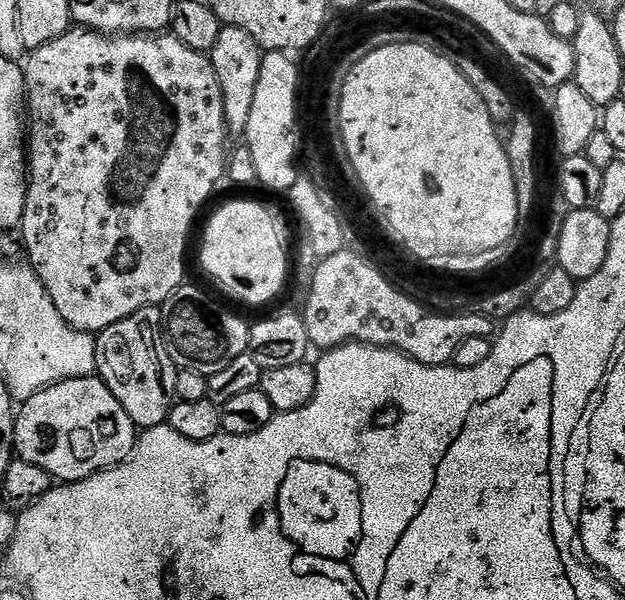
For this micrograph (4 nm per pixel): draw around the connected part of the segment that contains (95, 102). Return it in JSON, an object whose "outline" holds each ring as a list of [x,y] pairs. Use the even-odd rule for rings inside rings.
{"outline":[[[73,28],[66,31],[58,40],[50,40],[50,44],[42,44],[42,48],[31,51],[23,63],[24,68],[24,93],[26,95],[26,153],[28,155],[28,191],[26,192],[26,208],[22,212],[22,220],[18,227],[18,234],[24,237],[24,250],[28,253],[27,265],[32,267],[33,272],[42,280],[46,292],[50,292],[50,300],[54,300],[54,308],[58,308],[58,316],[66,320],[66,324],[75,330],[86,330],[89,334],[99,335],[101,330],[110,328],[110,324],[118,324],[118,320],[126,320],[134,312],[138,312],[147,306],[160,306],[172,294],[185,285],[184,279],[184,253],[188,250],[188,233],[200,214],[200,209],[208,202],[208,197],[216,190],[220,178],[225,177],[228,159],[230,157],[230,135],[226,116],[222,108],[222,88],[218,88],[218,76],[214,76],[212,60],[208,54],[198,52],[194,48],[186,48],[182,40],[178,40],[171,32],[157,32],[155,34],[121,34],[113,36],[102,34],[98,30],[87,28]]]}

